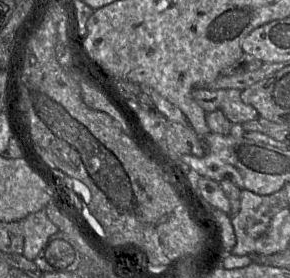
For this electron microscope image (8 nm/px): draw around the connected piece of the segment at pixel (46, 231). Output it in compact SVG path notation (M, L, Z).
M41 210L27 215L19 222L24 235L22 255L26 259L34 261L48 238L59 232L59 229Z

